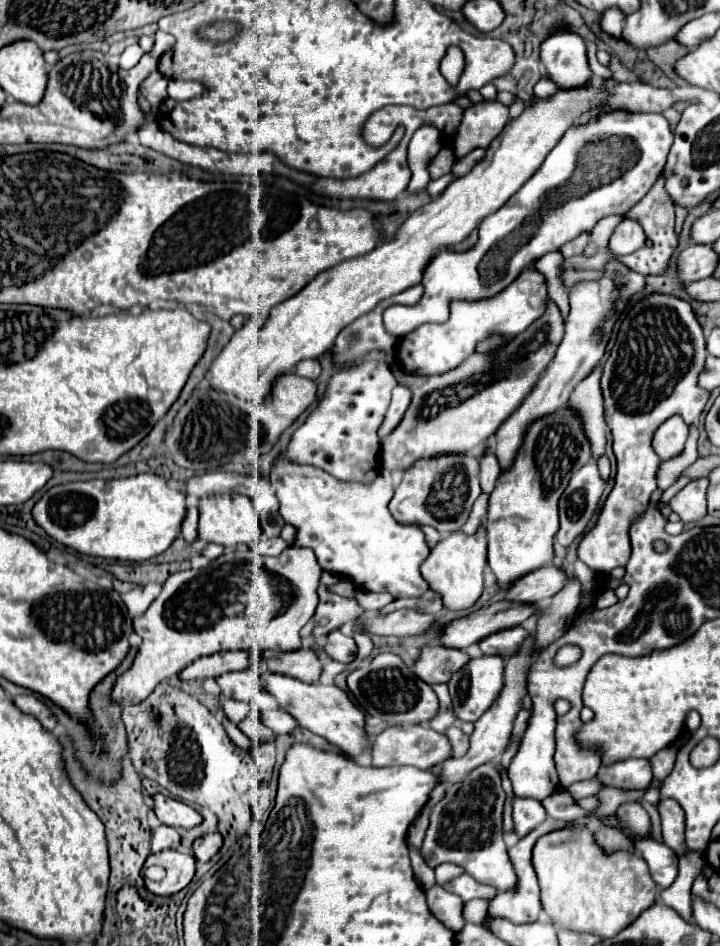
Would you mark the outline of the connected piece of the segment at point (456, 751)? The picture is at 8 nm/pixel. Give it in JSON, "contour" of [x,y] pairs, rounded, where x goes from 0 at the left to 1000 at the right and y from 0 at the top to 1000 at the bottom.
{"contour":[[[635,767],[621,770],[618,778],[624,780],[624,784],[629,789],[629,801],[640,801],[649,795],[649,791],[651,791],[651,778],[646,778]]]}

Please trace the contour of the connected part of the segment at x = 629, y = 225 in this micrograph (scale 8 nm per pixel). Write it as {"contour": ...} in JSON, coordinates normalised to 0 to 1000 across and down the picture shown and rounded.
{"contour":[[[868,230],[851,245],[846,262],[854,268],[879,268],[882,264],[888,264],[896,258],[896,245],[893,241],[882,235]]]}

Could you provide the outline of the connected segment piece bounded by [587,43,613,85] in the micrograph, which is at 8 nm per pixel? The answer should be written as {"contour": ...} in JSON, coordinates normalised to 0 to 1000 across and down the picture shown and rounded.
{"contour":[[[822,45],[818,48],[818,50],[815,50],[815,61],[821,75],[824,76],[822,88],[825,88],[826,90],[832,90],[838,86],[850,85],[851,78],[844,71],[831,67],[828,55],[829,50],[826,47]]]}

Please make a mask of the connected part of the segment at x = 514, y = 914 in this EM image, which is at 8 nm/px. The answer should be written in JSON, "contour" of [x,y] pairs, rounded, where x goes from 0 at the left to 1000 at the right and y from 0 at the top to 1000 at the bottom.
{"contour":[[[757,867],[751,873],[746,873],[740,879],[735,879],[729,886],[724,886],[715,894],[707,896],[707,907],[715,915],[715,922],[718,922],[718,937],[707,943],[693,943],[690,949],[682,951],[682,966],[685,968],[699,968],[699,970],[707,970],[713,977],[735,977],[735,975],[743,975],[749,973],[751,968],[751,951],[749,951],[749,934],[746,926],[743,926],[743,920],[740,920],[740,913],[738,913],[738,899],[746,890],[749,884],[765,879],[765,877],[774,877],[785,873],[785,869],[774,869],[774,867]]]}

